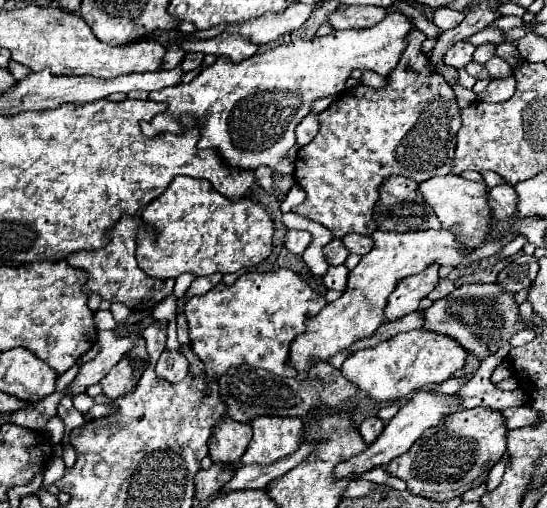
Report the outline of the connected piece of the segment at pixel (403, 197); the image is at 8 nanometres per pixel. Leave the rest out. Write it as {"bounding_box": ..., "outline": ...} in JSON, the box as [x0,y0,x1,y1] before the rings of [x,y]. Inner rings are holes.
{"bounding_box":[373,177,441,231],"outline":[[[391,177],[381,185],[381,197],[373,213],[381,231],[441,229],[441,221],[417,187],[419,183],[405,177]]]}

